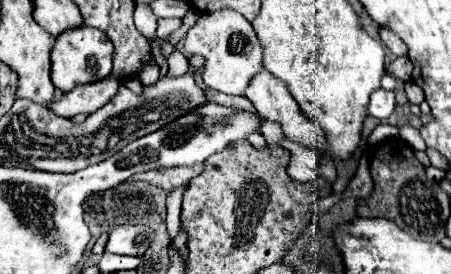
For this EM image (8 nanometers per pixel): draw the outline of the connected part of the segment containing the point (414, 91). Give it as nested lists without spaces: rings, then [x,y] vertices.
[[[413,82],[405,84],[405,94],[407,94],[411,104],[421,104],[423,102],[423,90],[417,84],[413,84]]]

